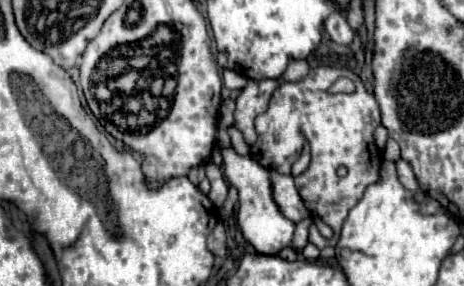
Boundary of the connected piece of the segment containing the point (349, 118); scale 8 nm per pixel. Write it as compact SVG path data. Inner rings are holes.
M317 66L303 80L281 84L269 102L265 114L257 116L255 130L257 140L251 144L251 158L261 166L275 170L279 174L291 174L291 166L303 152L303 146L309 144L311 164L309 168L295 178L295 186L299 186L299 194L307 206L311 206L313 214L317 214L325 224L329 224L335 232L333 238L323 238L317 228L309 230L309 242L317 248L335 246L341 226L349 214L349 210L363 198L363 190L379 180L381 156L375 146L375 128L381 124L379 104L371 92L363 86L361 78L347 68L333 66ZM347 76L355 84L355 92L351 94L331 94L331 84ZM345 166L347 176L339 178L337 168Z

